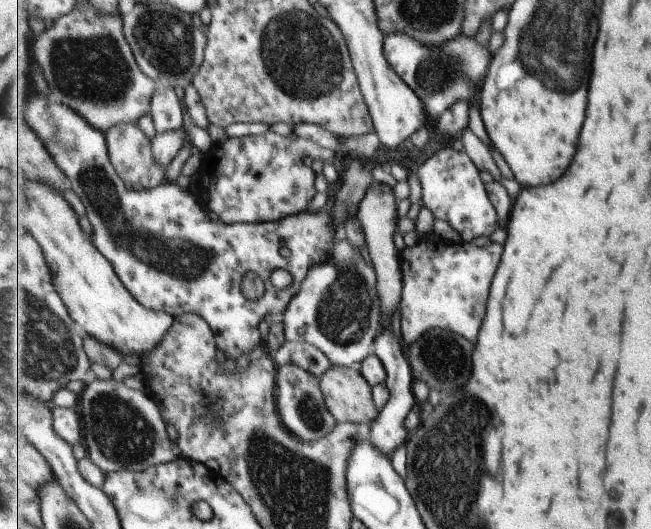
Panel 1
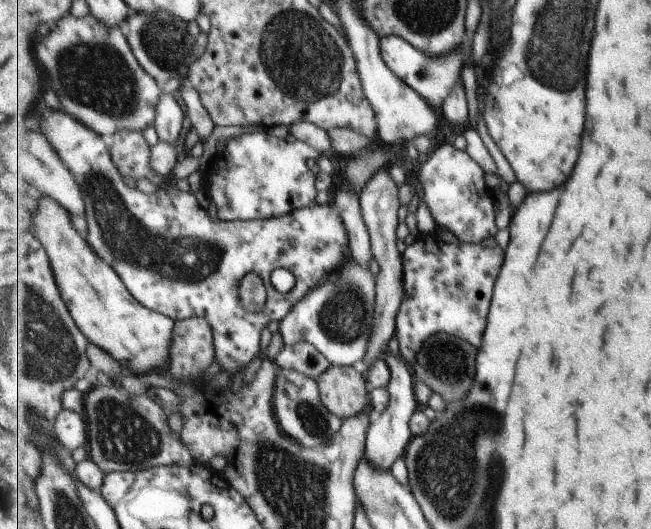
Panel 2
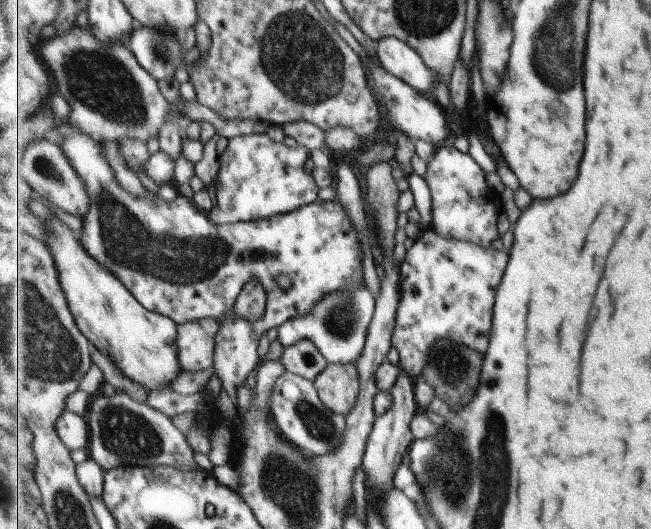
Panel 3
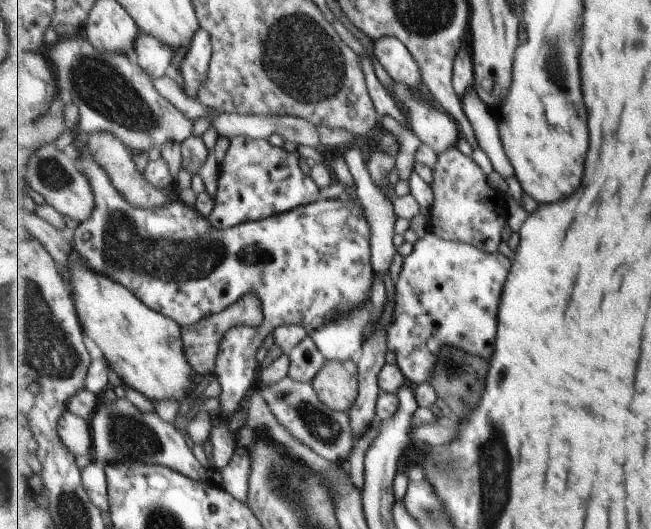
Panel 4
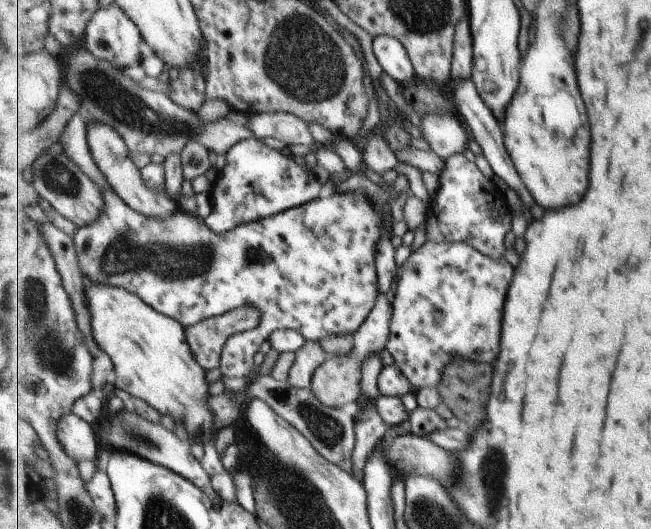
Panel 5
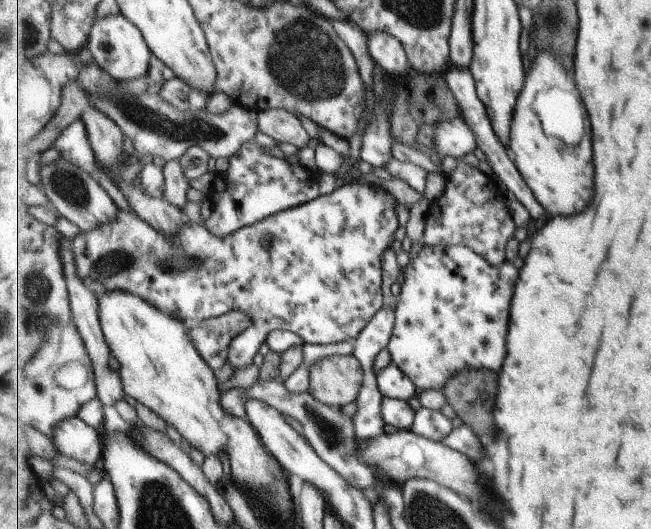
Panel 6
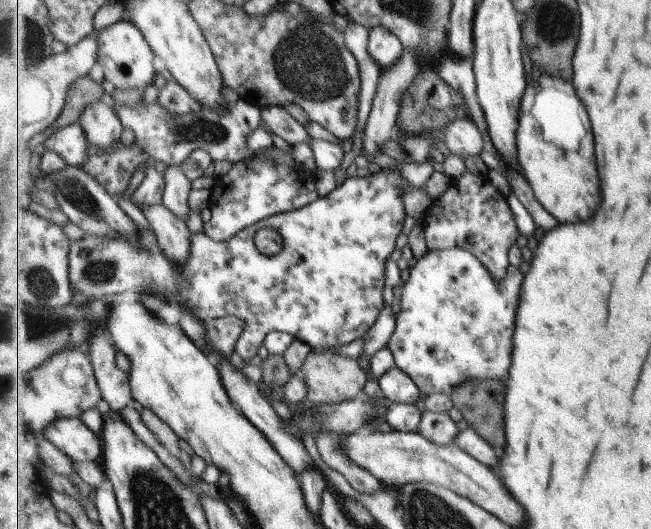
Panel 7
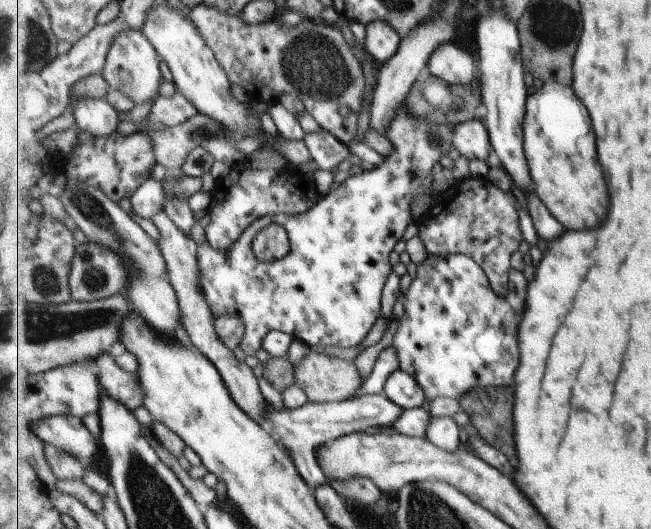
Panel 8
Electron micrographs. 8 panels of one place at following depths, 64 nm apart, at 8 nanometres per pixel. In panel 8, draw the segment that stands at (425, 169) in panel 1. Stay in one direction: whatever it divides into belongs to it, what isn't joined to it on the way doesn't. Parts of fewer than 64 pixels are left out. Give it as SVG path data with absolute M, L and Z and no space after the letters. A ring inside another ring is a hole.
M462 178L431 203L418 226L417 235L428 255L470 255L486 270L495 294L509 294L511 256L523 240L517 201L510 191L500 190L495 182L486 178Z

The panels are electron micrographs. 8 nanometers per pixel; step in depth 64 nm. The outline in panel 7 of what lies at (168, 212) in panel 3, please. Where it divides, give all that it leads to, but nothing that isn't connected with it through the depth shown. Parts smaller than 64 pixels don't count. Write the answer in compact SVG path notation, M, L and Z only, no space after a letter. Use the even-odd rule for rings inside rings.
M382 170L375 174L370 174L368 177L349 177L346 180L340 181L339 185L329 196L319 197L319 200L313 202L305 208L299 210L292 210L291 212L279 213L261 222L257 222L253 226L247 227L245 230L238 232L230 241L227 242L215 242L210 235L205 231L201 231L196 235L193 235L193 246L191 246L191 254L189 254L189 260L185 264L177 264L177 262L171 262L163 248L159 246L157 242L157 235L153 234L151 230L145 230L141 228L141 244L133 246L129 240L125 238L117 238L115 236L83 236L78 241L72 241L70 252L70 281L71 286L74 288L74 292L77 294L86 294L87 298L91 296L93 300L111 300L111 296L117 296L121 292L135 292L135 294L153 294L153 296L161 296L165 298L165 302L169 302L171 298L176 300L177 304L183 308L189 308L193 316L197 316L199 320L207 321L208 319L217 319L218 317L229 316L231 314L242 318L247 322L245 332L242 337L239 338L238 345L235 346L236 353L246 362L250 358L255 358L259 348L264 345L266 336L271 331L283 331L292 334L295 339L301 339L313 348L336 348L337 346L343 346L357 340L357 338L363 338L368 334L369 330L375 326L375 322L379 320L381 312L385 307L384 301L384 286L387 280L387 262L395 246L397 246L397 238L403 230L403 220L405 220L405 208L403 207L402 194L405 188L410 187L411 182L407 182L407 178L399 174L399 170ZM263 228L275 228L281 236L283 236L283 250L277 254L277 256L267 257L261 256L261 251L258 246L255 246L255 237L263 230Z

